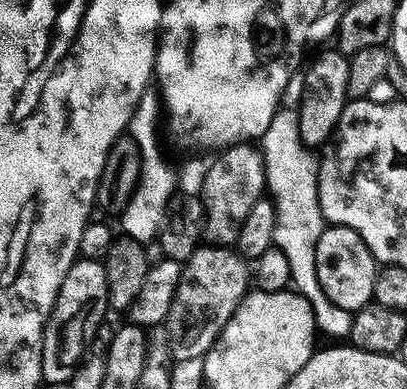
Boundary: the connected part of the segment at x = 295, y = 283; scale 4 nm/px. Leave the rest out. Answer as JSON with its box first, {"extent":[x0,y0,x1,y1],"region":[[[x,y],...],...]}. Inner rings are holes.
{"extent":[261,108,352,340],"region":[[[280,108],[273,116],[273,120],[269,120],[269,128],[265,128],[261,139],[261,153],[265,176],[267,177],[265,190],[269,195],[269,201],[275,208],[276,227],[273,244],[278,250],[285,252],[285,260],[289,260],[291,286],[309,300],[309,304],[315,313],[315,324],[320,335],[328,334],[331,340],[346,339],[351,332],[352,311],[337,308],[325,296],[321,284],[317,280],[317,240],[321,240],[321,232],[325,229],[321,204],[319,203],[319,193],[317,192],[319,159],[316,151],[302,140],[298,109]]]}

